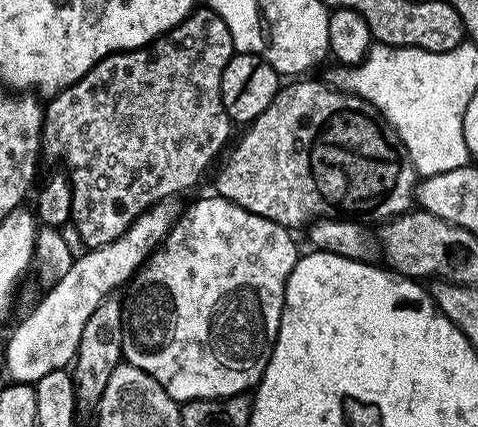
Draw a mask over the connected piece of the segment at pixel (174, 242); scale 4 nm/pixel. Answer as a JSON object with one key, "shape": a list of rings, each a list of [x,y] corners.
{"shape":[[[212,197],[201,198],[198,202],[191,203],[185,211],[180,211],[179,217],[170,227],[165,241],[148,255],[141,268],[133,275],[127,286],[129,295],[124,295],[123,298],[123,344],[121,345],[121,352],[124,361],[128,365],[147,372],[155,380],[159,380],[162,388],[179,404],[193,402],[197,398],[224,400],[236,394],[252,391],[261,381],[279,332],[279,320],[285,303],[285,285],[299,257],[299,249],[297,250],[292,236],[289,235],[292,233],[286,227],[258,214],[247,212],[243,208],[239,208],[234,202],[228,202],[226,198]]]}

